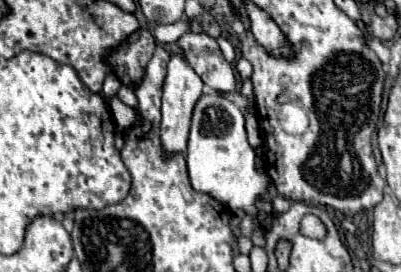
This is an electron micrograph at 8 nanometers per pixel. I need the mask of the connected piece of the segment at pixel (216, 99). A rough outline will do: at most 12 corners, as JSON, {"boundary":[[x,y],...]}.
{"boundary":[[223,94],[197,100],[187,168],[197,192],[257,216],[269,178],[245,116]]}

